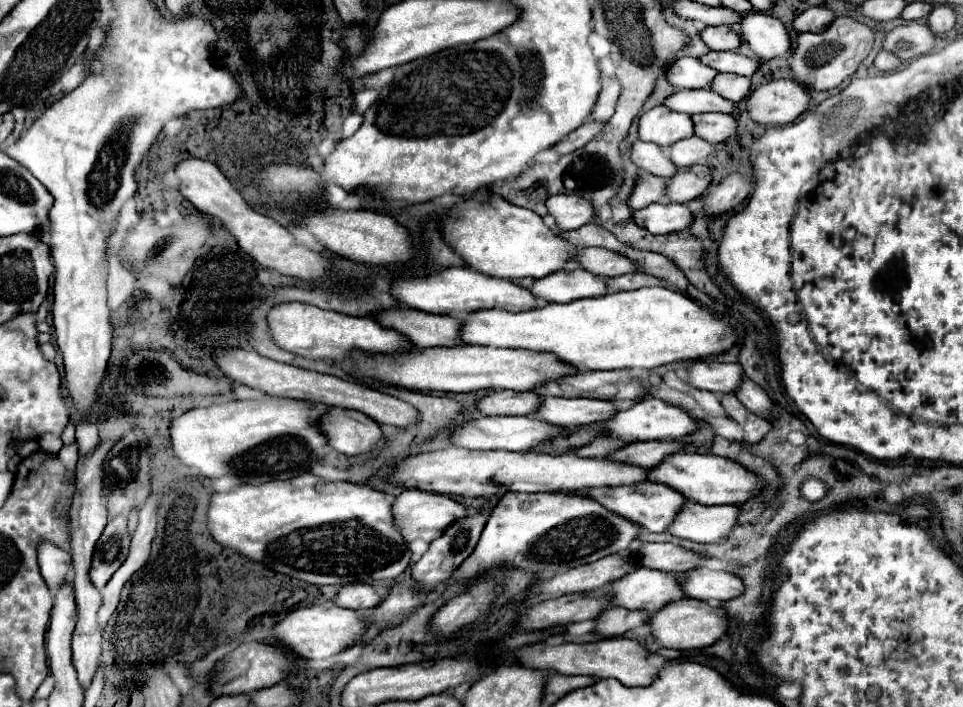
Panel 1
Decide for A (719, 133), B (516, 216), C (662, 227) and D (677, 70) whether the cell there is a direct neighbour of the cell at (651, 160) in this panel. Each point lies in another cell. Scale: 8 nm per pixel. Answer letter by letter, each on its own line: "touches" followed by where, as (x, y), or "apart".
A: apart
B: apart
C: apart
D: apart

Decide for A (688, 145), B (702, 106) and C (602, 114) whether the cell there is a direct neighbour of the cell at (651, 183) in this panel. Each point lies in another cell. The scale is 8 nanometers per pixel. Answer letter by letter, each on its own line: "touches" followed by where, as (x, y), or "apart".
A: apart
B: apart
C: apart

